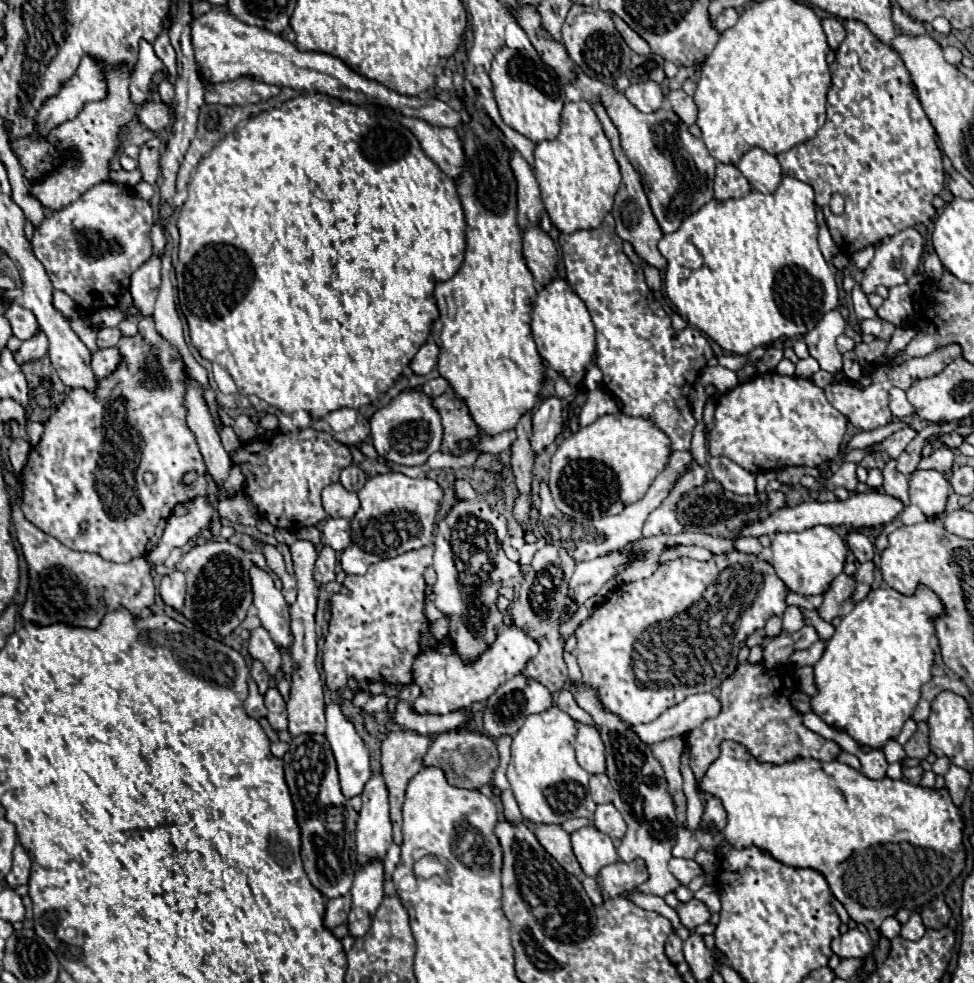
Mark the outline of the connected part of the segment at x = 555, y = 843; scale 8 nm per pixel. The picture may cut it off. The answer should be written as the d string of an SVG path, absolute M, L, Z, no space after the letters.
M523 820L531 832L535 832L539 844L569 872L575 876L581 876L583 870L579 868L579 862L575 860L575 854L571 850L569 834L559 824L531 824L529 820Z

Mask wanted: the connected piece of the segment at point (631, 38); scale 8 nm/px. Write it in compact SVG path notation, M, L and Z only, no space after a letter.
M611 14L611 18L613 18L613 22L615 22L619 34L623 36L623 40L627 42L627 46L629 46L633 52L637 52L637 54L649 54L649 44L647 44L637 32L633 32L619 16Z

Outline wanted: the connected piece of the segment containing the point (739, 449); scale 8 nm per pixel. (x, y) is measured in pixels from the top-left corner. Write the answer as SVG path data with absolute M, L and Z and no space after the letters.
M765 372L749 382L723 394L715 410L715 428L707 434L707 446L711 456L725 456L743 466L749 472L781 470L785 466L819 466L839 454L843 436L847 430L847 418L835 410L825 398L823 388L811 380L799 376L781 376L777 372Z

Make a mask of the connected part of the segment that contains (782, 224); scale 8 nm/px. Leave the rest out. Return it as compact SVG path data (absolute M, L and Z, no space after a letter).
M783 176L773 194L751 190L739 200L707 202L701 210L685 218L677 232L665 234L659 250L667 260L665 292L679 314L733 354L747 354L779 338L803 336L839 302L835 276L817 244L813 188L791 176Z

